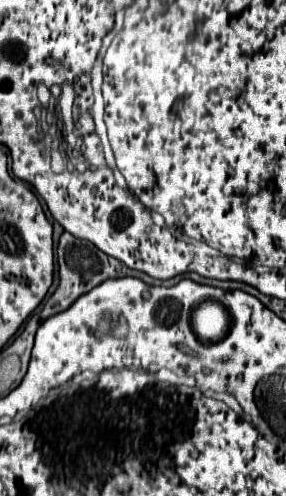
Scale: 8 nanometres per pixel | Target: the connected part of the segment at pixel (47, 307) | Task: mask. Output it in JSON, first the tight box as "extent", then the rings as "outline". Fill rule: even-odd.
{"extent":[39,231,149,321],"outline":[[[63,231],[61,237],[59,237],[59,245],[57,245],[57,263],[59,263],[59,285],[57,285],[55,293],[43,303],[43,309],[39,311],[41,321],[45,321],[47,317],[51,317],[51,315],[55,315],[55,313],[65,311],[67,307],[73,305],[73,301],[75,301],[79,295],[91,291],[93,287],[97,287],[97,285],[103,283],[105,279],[111,279],[111,277],[125,277],[125,275],[139,277],[139,279],[143,279],[145,283],[147,283],[147,279],[149,279],[149,275],[125,267],[121,261],[117,261],[117,259],[109,257],[107,253],[95,249],[89,241],[77,239],[77,237],[73,237],[71,233],[67,233],[67,231]]]}

